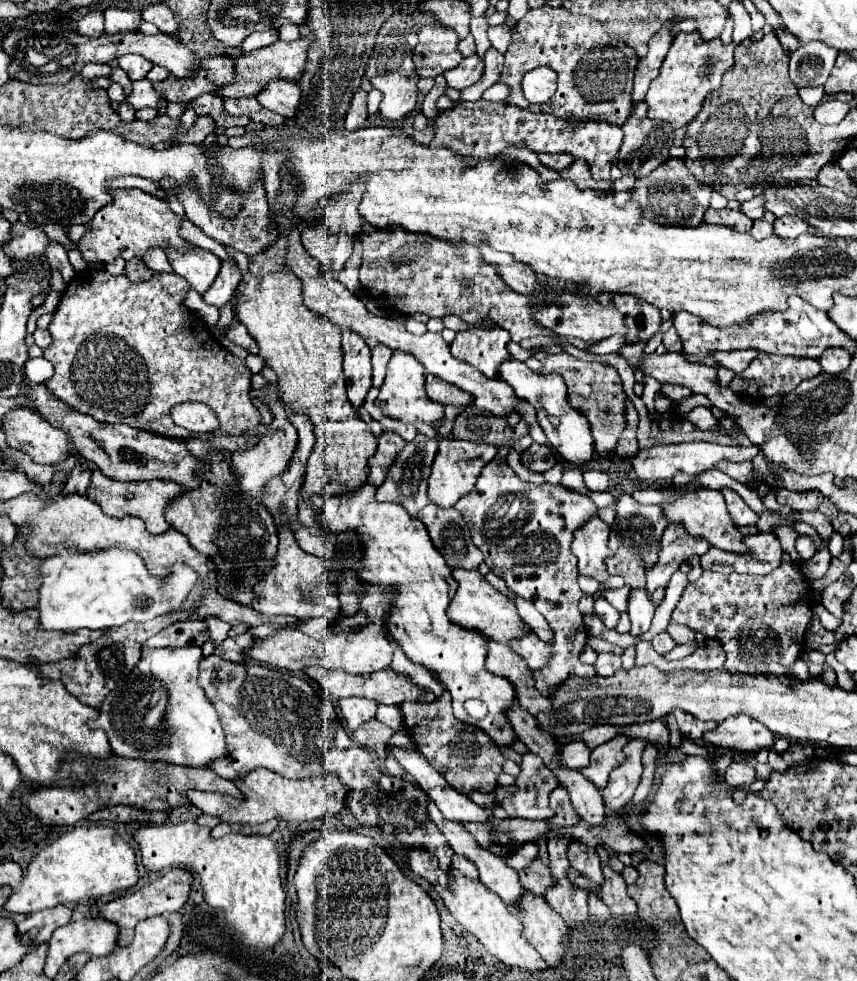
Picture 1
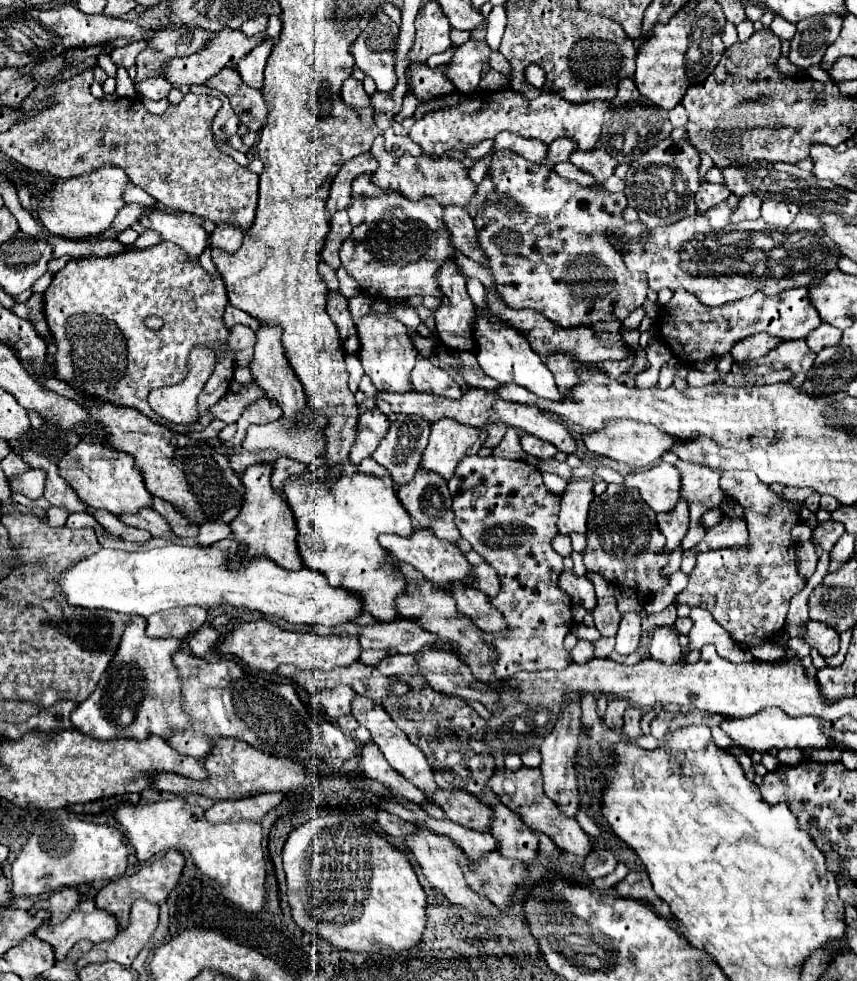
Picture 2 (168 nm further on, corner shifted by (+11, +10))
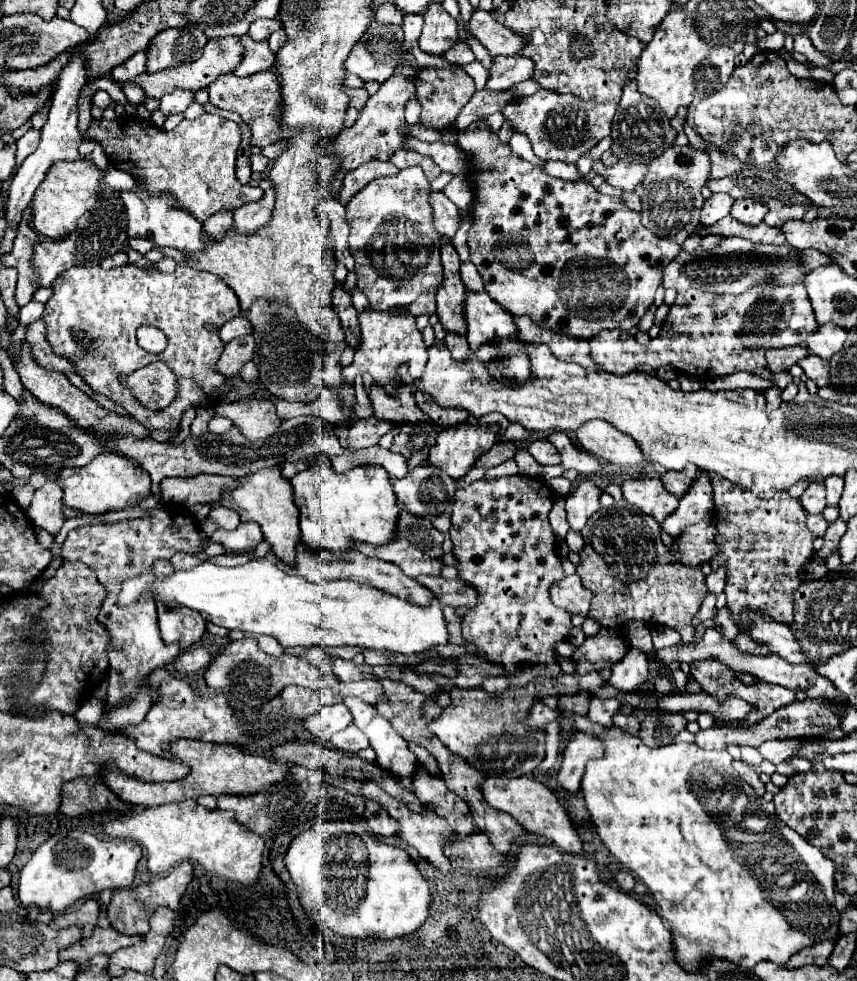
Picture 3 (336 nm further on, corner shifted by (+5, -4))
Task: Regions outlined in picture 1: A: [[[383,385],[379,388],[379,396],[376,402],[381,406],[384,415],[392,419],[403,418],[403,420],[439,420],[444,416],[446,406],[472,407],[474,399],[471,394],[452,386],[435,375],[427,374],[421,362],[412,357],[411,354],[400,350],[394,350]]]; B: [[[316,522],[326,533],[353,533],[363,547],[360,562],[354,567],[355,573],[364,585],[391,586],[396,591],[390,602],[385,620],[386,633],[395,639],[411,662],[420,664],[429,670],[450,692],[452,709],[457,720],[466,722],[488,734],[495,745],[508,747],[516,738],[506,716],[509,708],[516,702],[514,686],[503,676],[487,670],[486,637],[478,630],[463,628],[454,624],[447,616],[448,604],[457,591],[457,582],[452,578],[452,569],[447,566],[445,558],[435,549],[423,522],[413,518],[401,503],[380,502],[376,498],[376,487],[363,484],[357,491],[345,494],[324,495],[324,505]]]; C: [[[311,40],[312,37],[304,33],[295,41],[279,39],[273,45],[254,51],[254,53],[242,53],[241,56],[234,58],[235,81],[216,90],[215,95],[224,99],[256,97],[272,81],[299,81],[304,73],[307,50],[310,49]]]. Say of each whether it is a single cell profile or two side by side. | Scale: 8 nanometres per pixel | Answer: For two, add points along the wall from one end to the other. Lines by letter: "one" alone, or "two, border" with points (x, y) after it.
A: two, border (427, 374), (424, 380), (425, 392), (444, 407)
B: one
C: one

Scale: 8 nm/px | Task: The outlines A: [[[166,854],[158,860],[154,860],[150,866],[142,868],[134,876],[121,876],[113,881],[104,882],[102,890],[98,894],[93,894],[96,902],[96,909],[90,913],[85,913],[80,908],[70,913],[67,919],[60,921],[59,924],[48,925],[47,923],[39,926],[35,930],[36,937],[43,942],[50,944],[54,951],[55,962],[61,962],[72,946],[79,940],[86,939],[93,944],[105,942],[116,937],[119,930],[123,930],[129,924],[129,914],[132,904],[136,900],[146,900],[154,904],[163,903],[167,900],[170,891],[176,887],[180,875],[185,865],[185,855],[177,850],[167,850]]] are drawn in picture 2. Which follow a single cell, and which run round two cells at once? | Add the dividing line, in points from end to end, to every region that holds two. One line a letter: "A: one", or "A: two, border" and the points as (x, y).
A: two, border (96, 907), (107, 911), (116, 921), (119, 929)

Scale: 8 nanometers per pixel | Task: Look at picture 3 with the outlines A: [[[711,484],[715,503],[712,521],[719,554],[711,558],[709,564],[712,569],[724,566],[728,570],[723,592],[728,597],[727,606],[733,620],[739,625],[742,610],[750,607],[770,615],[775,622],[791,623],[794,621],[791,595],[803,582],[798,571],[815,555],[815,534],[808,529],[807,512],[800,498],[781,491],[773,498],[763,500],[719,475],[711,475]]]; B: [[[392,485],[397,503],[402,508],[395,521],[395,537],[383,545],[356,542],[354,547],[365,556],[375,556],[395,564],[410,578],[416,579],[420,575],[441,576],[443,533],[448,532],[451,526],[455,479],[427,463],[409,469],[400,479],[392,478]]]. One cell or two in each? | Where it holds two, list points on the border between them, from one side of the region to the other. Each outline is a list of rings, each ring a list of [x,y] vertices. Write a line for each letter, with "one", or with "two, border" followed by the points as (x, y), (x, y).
A: one
B: two, border (402, 508), (424, 515), (442, 533)

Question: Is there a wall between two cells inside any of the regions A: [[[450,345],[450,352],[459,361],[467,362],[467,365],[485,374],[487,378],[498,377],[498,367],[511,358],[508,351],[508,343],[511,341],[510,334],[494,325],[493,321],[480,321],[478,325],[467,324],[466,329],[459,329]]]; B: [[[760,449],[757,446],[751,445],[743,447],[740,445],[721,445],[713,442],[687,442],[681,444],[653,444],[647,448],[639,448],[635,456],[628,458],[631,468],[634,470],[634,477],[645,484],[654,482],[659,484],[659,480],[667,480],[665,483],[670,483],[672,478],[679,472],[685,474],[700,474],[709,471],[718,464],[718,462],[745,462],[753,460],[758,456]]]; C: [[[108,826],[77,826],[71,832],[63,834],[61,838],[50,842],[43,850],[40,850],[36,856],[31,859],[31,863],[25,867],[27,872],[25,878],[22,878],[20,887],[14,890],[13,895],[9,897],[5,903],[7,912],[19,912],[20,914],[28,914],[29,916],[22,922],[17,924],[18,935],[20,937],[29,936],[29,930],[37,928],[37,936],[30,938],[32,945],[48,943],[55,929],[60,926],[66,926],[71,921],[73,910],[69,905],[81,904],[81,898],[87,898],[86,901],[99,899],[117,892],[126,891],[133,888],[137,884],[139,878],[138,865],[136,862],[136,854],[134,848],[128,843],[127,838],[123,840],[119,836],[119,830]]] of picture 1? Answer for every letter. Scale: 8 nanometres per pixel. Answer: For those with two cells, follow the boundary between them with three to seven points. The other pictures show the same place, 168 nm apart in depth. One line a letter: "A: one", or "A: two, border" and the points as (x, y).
A: one
B: one
C: two, border (68, 905), (58, 903), (51, 907), (33, 911), (29, 915)

